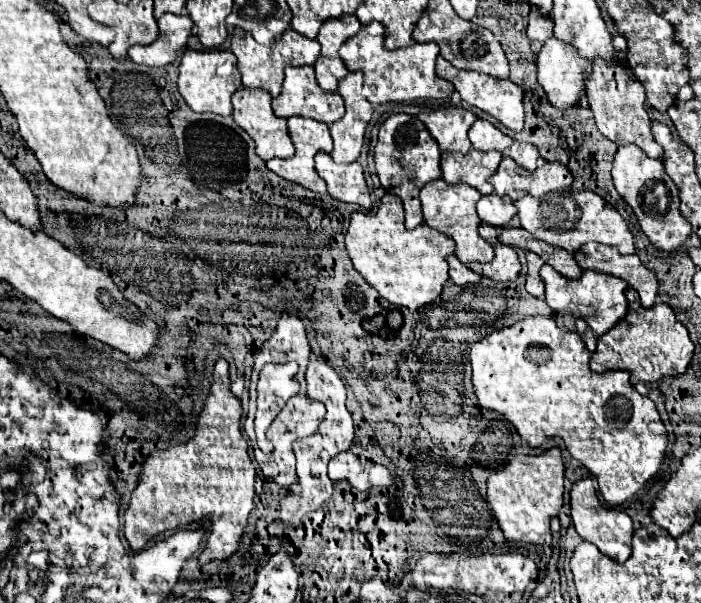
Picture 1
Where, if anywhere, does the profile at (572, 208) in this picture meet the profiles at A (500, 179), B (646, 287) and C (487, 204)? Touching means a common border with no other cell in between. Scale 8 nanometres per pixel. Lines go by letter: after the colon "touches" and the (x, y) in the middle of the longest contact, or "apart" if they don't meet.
A: touches (541, 196)
B: touches (607, 245)
C: touches (515, 207)

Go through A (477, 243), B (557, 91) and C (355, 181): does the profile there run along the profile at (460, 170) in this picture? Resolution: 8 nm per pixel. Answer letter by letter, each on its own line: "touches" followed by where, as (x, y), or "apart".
A: touches (460, 183)
B: apart
C: apart

